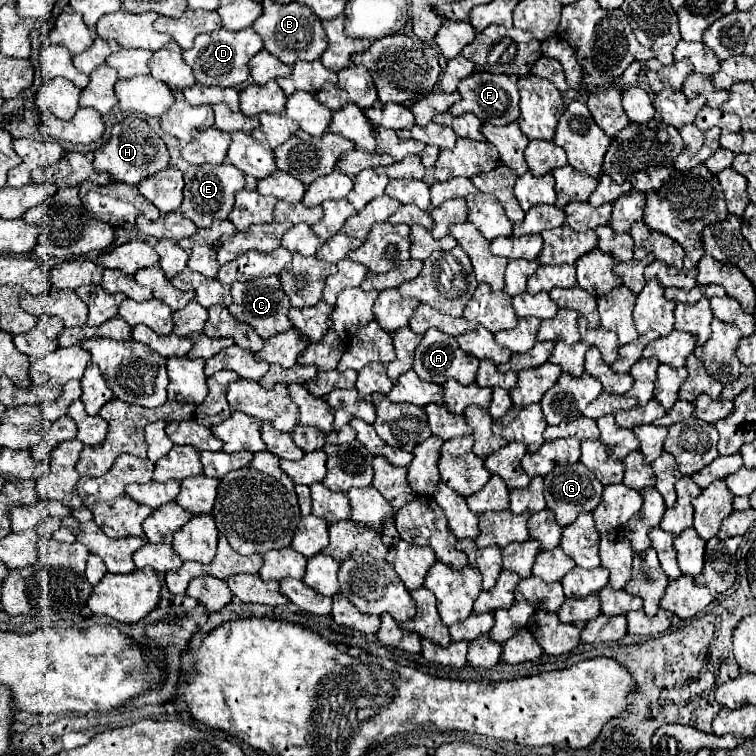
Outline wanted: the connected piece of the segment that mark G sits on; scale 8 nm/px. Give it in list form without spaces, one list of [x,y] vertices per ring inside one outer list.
[[[581,462],[557,466],[545,476],[547,508],[555,512],[557,522],[567,526],[581,512],[593,512],[601,500],[603,484]]]

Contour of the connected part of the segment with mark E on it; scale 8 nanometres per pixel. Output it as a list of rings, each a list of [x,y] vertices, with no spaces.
[[[223,162],[219,166],[211,164],[189,166],[189,170],[185,172],[185,188],[183,188],[185,198],[179,206],[181,214],[193,220],[197,228],[209,228],[213,220],[225,220],[229,216],[229,212],[233,210],[235,192],[239,192],[243,186],[245,186],[245,174],[229,162]]]

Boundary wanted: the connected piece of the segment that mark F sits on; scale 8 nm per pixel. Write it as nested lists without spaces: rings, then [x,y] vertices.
[[[473,72],[459,84],[459,94],[461,100],[451,106],[453,116],[461,114],[475,114],[487,124],[495,126],[505,126],[511,124],[519,118],[519,92],[517,92],[517,76],[507,76],[507,74],[491,74],[491,72]]]

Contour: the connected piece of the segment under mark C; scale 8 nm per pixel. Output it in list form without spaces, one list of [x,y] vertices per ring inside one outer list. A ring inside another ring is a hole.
[[[267,276],[263,280],[253,280],[253,282],[237,282],[231,286],[231,294],[233,294],[233,304],[227,308],[229,314],[239,320],[239,322],[245,322],[249,326],[255,328],[255,332],[265,340],[265,338],[271,338],[273,334],[279,334],[279,332],[285,332],[289,330],[293,324],[291,320],[287,318],[287,312],[289,312],[289,298],[287,294],[281,290],[281,284],[279,284],[279,278],[277,276]]]

